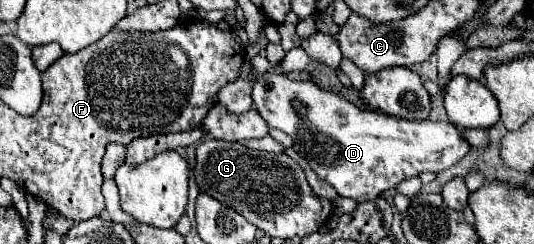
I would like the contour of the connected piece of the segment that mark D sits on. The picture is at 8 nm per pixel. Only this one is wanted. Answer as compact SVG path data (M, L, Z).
M264 73L254 83L252 99L270 127L292 137L296 153L310 169L330 183L340 197L356 203L376 199L406 177L418 177L424 171L440 173L470 151L462 133L448 121L404 121L362 111L338 93L322 91L312 81L290 81L282 73Z

